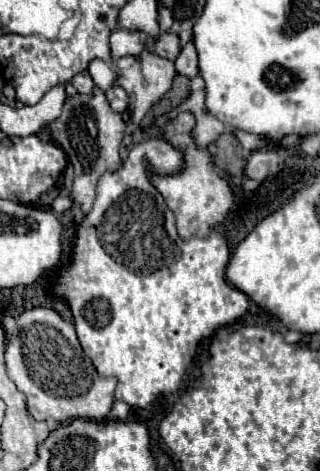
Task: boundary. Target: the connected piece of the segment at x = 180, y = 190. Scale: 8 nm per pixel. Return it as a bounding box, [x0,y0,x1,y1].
[153,113,235,239]

